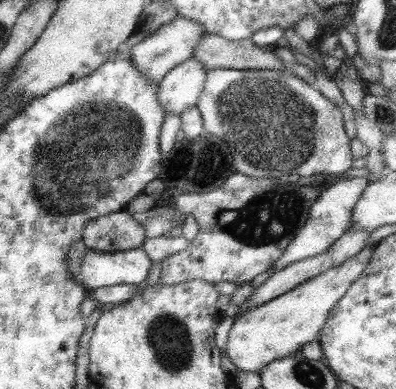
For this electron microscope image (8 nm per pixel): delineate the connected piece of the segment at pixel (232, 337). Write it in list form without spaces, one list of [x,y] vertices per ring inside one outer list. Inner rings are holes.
[[[362,247],[354,256],[293,286],[284,294],[260,306],[240,311],[228,331],[224,351],[236,370],[259,373],[266,364],[288,357],[299,351],[303,344],[317,341],[320,329],[332,307],[367,267],[373,247]]]

